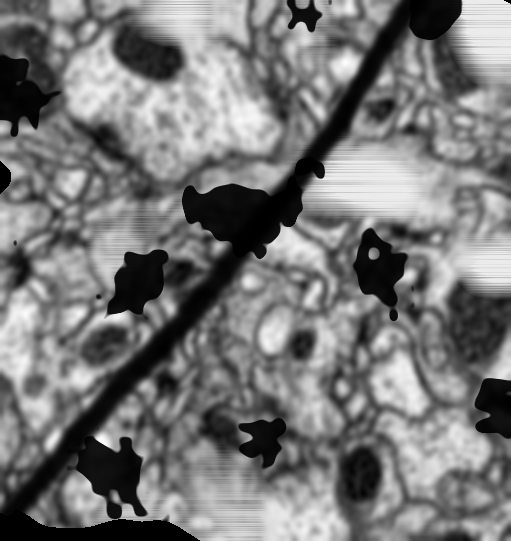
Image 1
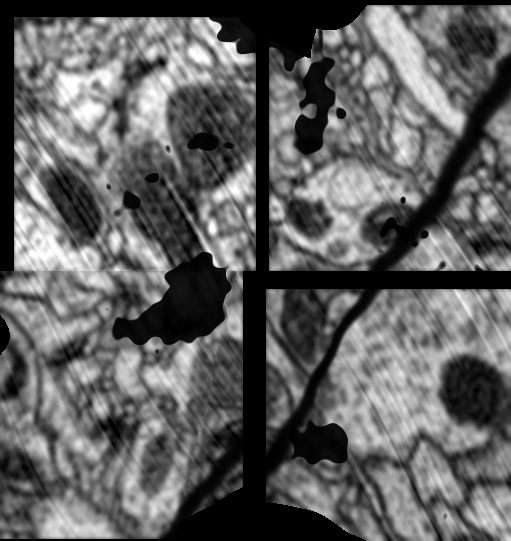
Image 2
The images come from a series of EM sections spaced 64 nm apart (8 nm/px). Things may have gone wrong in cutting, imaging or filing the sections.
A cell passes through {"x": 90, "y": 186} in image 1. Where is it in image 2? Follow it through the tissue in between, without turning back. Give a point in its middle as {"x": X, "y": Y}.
{"x": 458, "y": 210}

